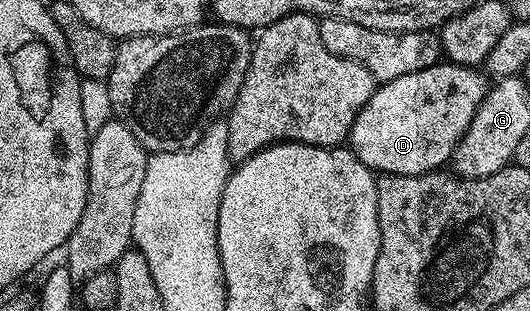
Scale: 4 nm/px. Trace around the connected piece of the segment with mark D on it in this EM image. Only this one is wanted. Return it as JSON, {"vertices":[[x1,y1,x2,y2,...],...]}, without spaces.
{"vertices":[[437,63,422,71,410,71,410,75,398,75,398,79,377,84,370,99,366,99,366,107,358,111,348,132,347,144,353,155,377,174,422,175,439,170,451,162,457,143,466,135,489,88,485,74,479,68,466,65]]}

